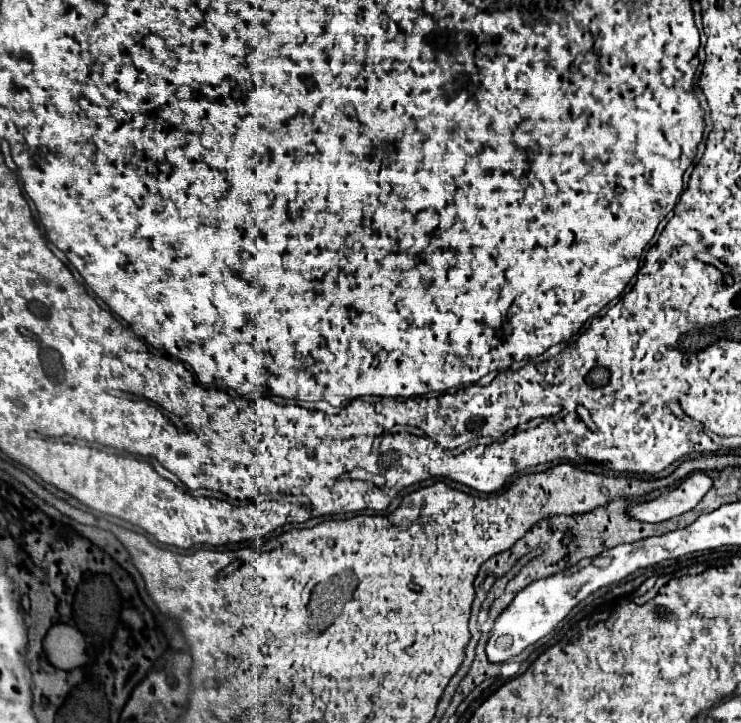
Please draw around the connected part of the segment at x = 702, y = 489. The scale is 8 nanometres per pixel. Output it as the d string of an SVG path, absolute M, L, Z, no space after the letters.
M694 472L682 480L674 490L664 492L662 496L642 502L630 508L630 514L642 522L662 522L674 516L680 516L692 510L712 488L712 480L704 472Z

